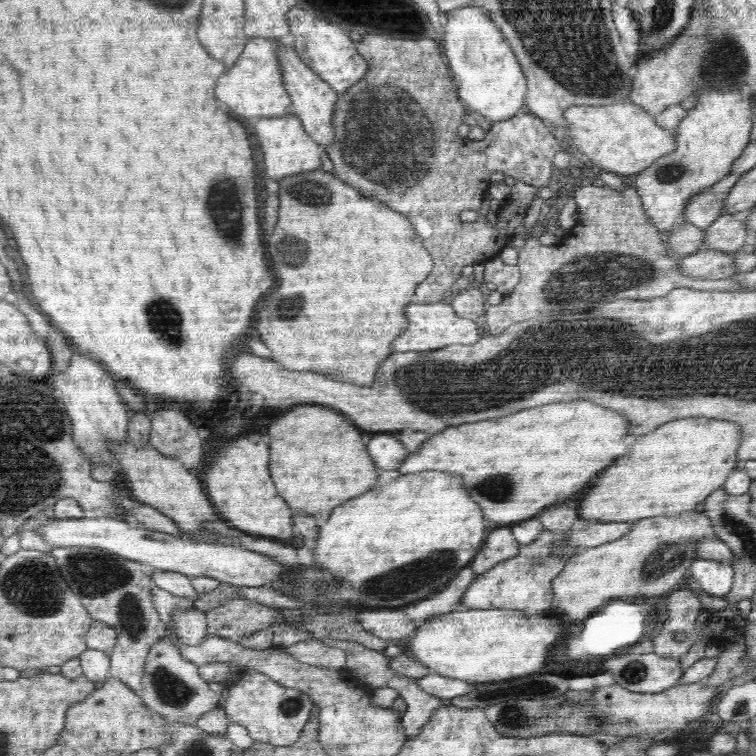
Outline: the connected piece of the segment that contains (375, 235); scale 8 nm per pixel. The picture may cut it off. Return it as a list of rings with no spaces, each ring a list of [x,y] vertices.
[[[322,170],[308,171],[281,178],[278,184],[280,186],[280,190],[278,190],[280,200],[278,224],[274,228],[274,234],[268,240],[268,254],[270,254],[270,260],[272,260],[272,266],[274,266],[274,276],[276,276],[278,286],[264,300],[264,306],[258,310],[253,332],[254,330],[258,332],[258,336],[266,342],[266,346],[271,350],[271,358],[280,362],[286,370],[318,372],[336,379],[338,382],[350,382],[350,384],[356,384],[356,386],[370,386],[376,380],[374,372],[377,372],[379,364],[394,352],[391,349],[392,342],[408,326],[408,319],[404,316],[404,306],[410,302],[416,286],[426,276],[430,276],[433,260],[430,258],[430,254],[424,250],[420,238],[416,238],[416,234],[412,230],[412,224],[402,214],[396,214],[394,210],[390,210],[388,206],[380,204],[380,201],[374,198],[365,198],[355,188],[342,182],[334,174]]]

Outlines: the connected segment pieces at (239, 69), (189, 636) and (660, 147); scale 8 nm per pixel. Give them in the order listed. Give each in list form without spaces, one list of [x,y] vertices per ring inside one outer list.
[[[290,37],[283,39],[249,38],[246,41],[244,52],[232,68],[227,69],[216,86],[216,96],[230,106],[232,116],[251,118],[279,117],[289,112],[291,98],[283,87],[281,66],[278,52],[284,45],[292,45]]]
[[[191,608],[176,610],[173,614],[170,634],[183,644],[196,646],[208,635],[207,618],[204,612]]]
[[[626,100],[604,106],[569,106],[563,117],[572,128],[562,129],[558,136],[564,145],[572,145],[596,170],[606,170],[617,175],[642,172],[657,158],[676,151],[677,130],[656,125],[654,115]]]

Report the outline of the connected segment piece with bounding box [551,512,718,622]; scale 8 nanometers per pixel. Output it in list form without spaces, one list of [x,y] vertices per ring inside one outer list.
[[[699,512],[640,520],[622,539],[587,548],[568,559],[561,573],[551,582],[555,596],[553,613],[562,612],[566,622],[574,622],[588,618],[594,610],[613,600],[658,600],[658,596],[666,596],[670,588],[688,578],[692,563],[700,560],[695,545],[704,538],[718,539],[710,519]]]

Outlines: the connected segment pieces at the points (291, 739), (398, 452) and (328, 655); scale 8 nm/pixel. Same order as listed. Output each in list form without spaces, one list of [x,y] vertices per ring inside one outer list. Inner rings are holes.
[[[244,670],[231,679],[226,704],[222,706],[228,720],[238,722],[248,729],[253,742],[272,746],[292,746],[298,740],[304,725],[309,721],[314,705],[311,698],[292,687],[274,682],[258,670]]]
[[[378,434],[372,436],[368,442],[368,452],[372,460],[376,462],[378,470],[398,470],[398,466],[410,453],[400,441],[390,434]]]
[[[318,639],[296,642],[292,646],[284,647],[292,657],[310,666],[346,672],[348,654],[340,648],[330,648]]]

